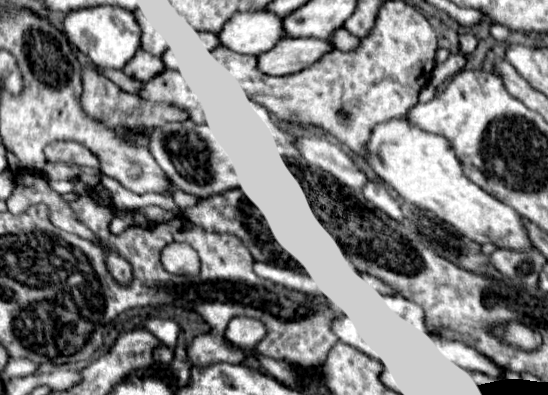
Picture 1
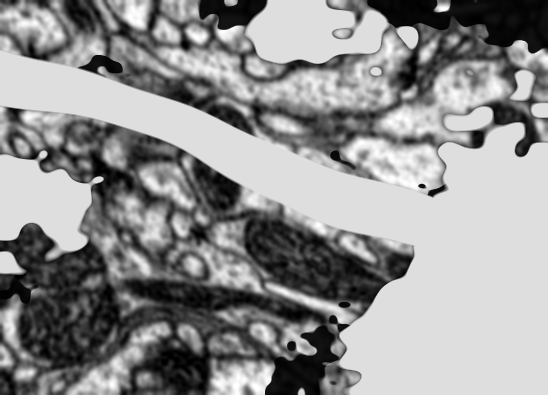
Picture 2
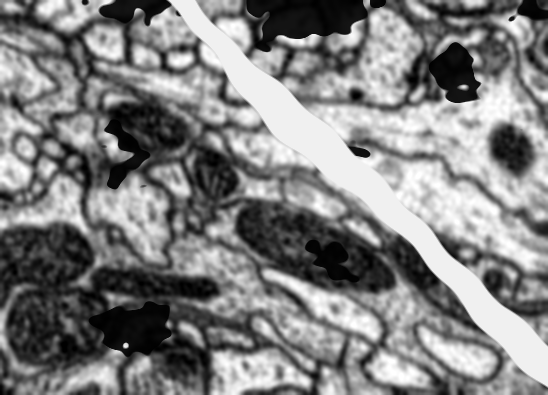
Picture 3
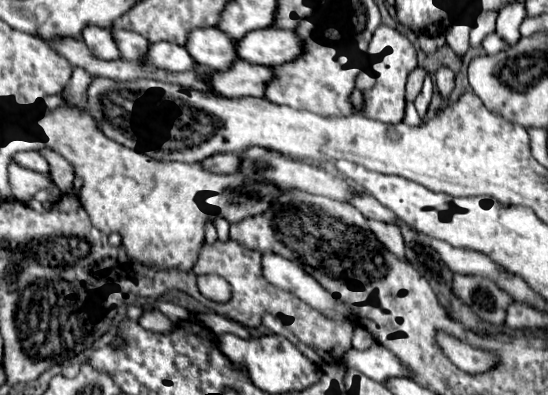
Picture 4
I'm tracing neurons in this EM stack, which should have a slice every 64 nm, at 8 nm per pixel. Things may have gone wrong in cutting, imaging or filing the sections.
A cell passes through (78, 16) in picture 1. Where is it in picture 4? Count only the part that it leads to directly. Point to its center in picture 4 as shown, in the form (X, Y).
(99, 39)

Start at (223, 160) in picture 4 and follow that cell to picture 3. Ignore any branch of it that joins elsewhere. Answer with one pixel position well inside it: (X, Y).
(171, 175)

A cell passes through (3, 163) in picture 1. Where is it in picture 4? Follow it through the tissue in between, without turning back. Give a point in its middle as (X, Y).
(31, 161)

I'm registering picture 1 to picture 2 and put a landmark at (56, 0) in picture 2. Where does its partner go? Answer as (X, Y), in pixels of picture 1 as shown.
(22, 41)

